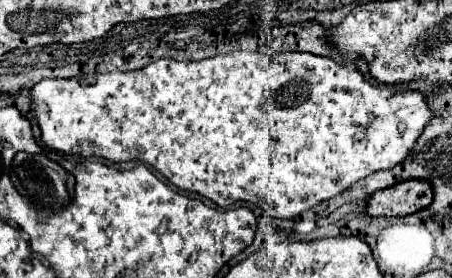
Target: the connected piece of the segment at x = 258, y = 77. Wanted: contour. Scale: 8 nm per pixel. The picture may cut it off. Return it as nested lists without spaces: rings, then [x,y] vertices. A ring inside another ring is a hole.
[[[233,51],[227,55],[217,55],[203,61],[173,61],[173,59],[159,59],[145,69],[139,71],[113,71],[113,73],[95,73],[93,76],[73,77],[73,79],[43,79],[31,89],[31,107],[37,115],[43,143],[61,151],[66,155],[79,155],[82,159],[90,157],[102,157],[113,163],[125,163],[139,159],[141,163],[149,163],[153,169],[157,169],[161,175],[165,175],[175,187],[191,193],[199,193],[219,207],[227,207],[235,201],[249,201],[253,205],[259,205],[265,213],[277,219],[293,219],[301,211],[307,211],[315,207],[317,203],[331,199],[339,193],[343,193],[347,187],[357,183],[359,179],[381,171],[381,169],[393,169],[393,165],[401,163],[413,149],[417,137],[423,133],[423,127],[433,117],[431,109],[427,107],[423,95],[419,91],[393,91],[393,89],[381,89],[373,87],[371,83],[365,83],[363,75],[357,71],[357,67],[339,65],[329,57],[317,57],[311,53],[275,53],[275,55],[263,55],[263,53],[245,53],[245,51]],[[88,78],[94,78],[95,83],[88,83]]]

